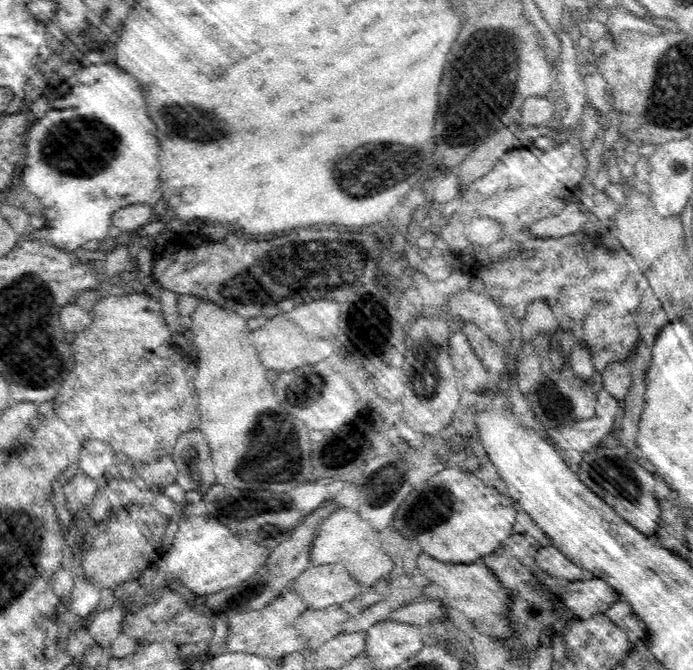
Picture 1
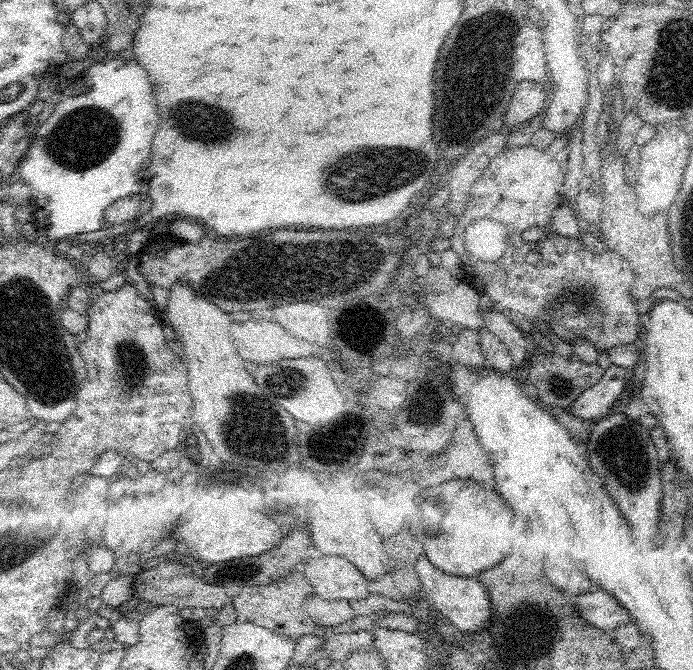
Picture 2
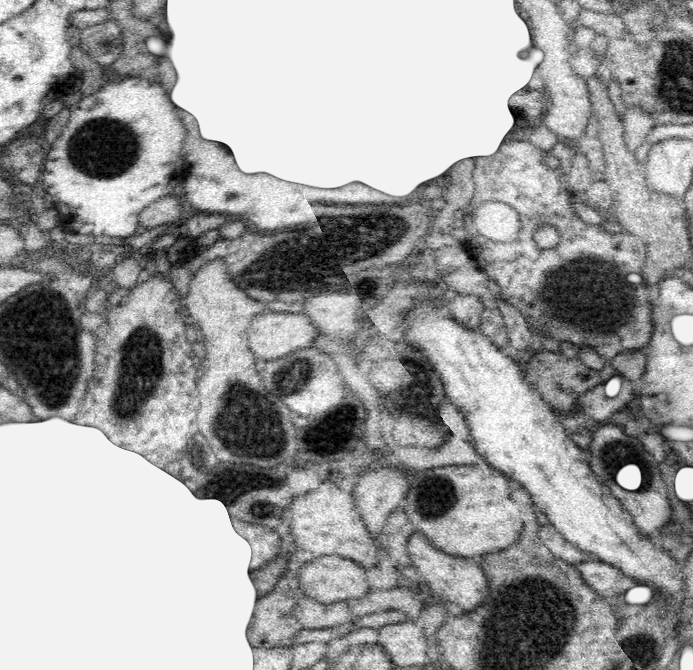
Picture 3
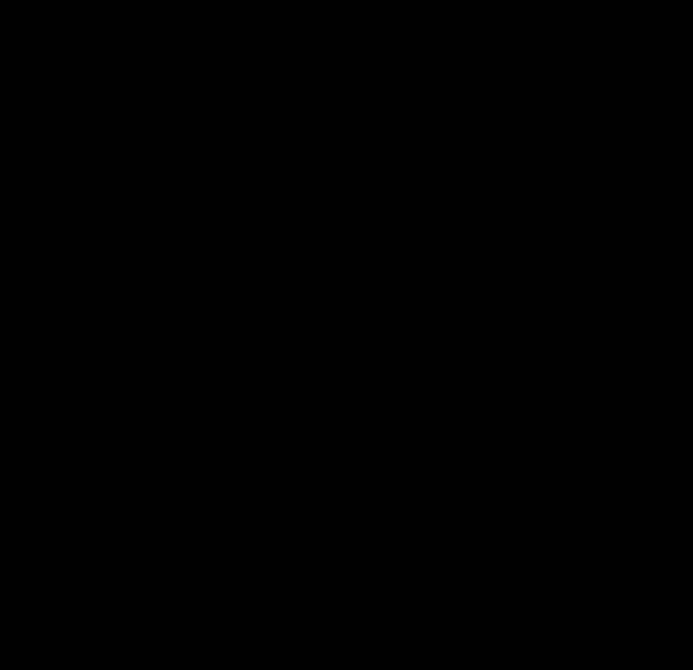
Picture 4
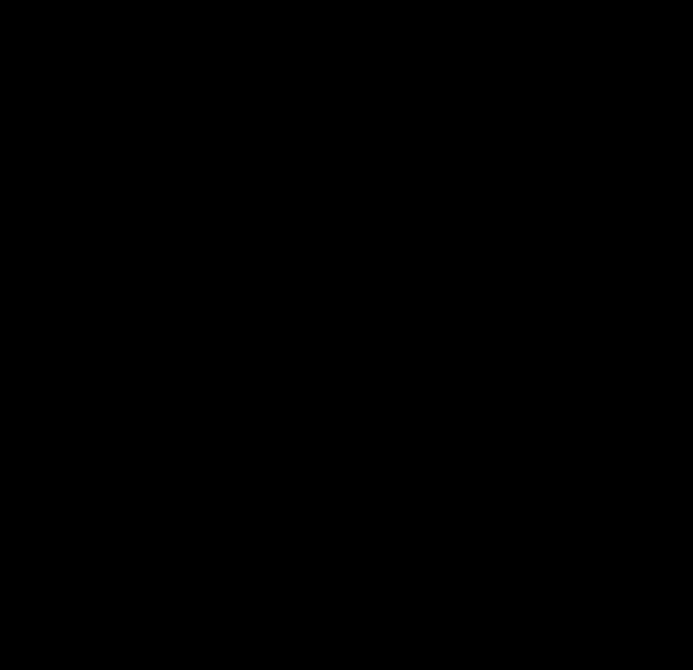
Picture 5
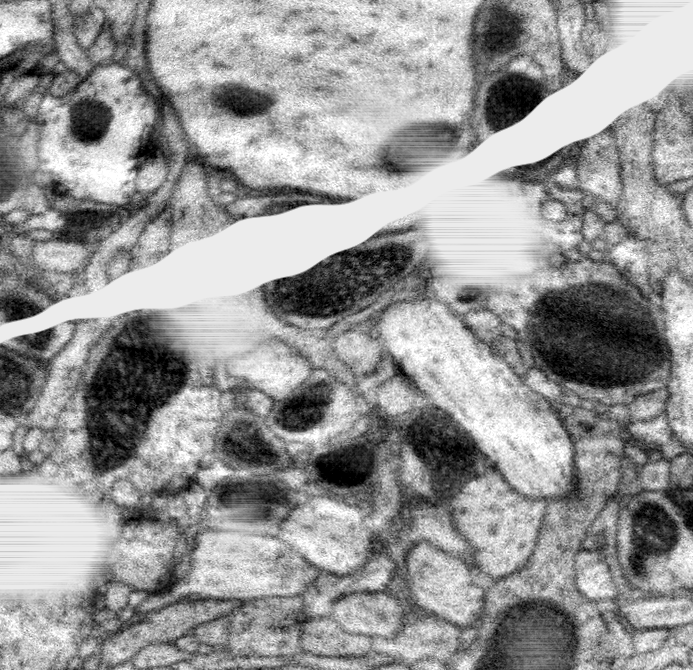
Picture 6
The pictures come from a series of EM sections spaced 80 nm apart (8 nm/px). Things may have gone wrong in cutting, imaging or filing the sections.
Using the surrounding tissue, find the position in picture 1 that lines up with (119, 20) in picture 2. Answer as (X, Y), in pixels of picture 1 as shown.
(106, 28)

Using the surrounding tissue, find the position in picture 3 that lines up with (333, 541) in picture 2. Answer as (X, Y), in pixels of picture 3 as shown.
(323, 540)

